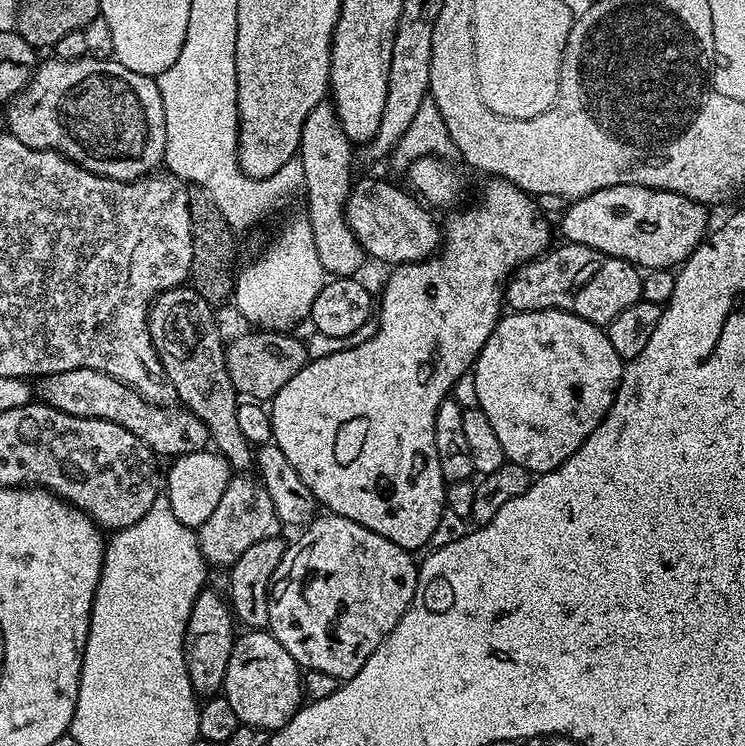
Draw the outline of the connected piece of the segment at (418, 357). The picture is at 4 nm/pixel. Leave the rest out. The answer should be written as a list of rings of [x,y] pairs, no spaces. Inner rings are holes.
[[[492,178],[489,181],[477,204],[472,204],[461,212],[452,212],[448,221],[443,221],[442,243],[435,254],[413,264],[397,264],[389,271],[392,273],[384,284],[384,293],[378,296],[376,333],[353,349],[341,350],[317,360],[309,359],[304,368],[298,370],[298,374],[294,374],[294,378],[290,378],[290,382],[286,382],[286,386],[282,386],[282,390],[278,390],[278,394],[270,401],[273,441],[286,454],[290,466],[298,470],[298,478],[302,478],[302,482],[310,486],[317,501],[323,507],[325,504],[328,507],[325,509],[331,515],[350,518],[366,526],[366,530],[374,530],[374,534],[382,534],[382,538],[390,538],[390,542],[409,550],[417,550],[416,548],[422,547],[428,539],[431,541],[446,516],[446,481],[442,474],[442,466],[438,466],[438,446],[434,446],[434,418],[438,414],[438,406],[453,391],[453,385],[462,375],[469,373],[482,346],[486,346],[506,304],[504,290],[509,276],[527,260],[543,256],[553,243],[552,228],[548,225],[549,217],[541,211],[537,201],[529,193],[508,180]]]

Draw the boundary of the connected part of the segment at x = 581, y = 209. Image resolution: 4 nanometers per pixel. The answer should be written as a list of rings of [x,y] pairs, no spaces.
[[[619,184],[594,194],[581,196],[569,203],[559,217],[560,228],[564,231],[563,239],[569,244],[590,246],[602,254],[622,258],[639,266],[641,269],[670,268],[675,269],[688,259],[690,253],[699,249],[700,243],[710,232],[708,226],[709,209],[696,200],[686,198],[683,191],[667,188],[647,188],[641,184]]]

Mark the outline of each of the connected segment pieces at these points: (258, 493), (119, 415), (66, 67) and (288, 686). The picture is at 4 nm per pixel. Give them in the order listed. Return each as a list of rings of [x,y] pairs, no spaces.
[[[248,474],[233,475],[214,514],[199,526],[200,549],[209,565],[217,564],[223,570],[231,569],[232,564],[242,558],[242,553],[254,546],[254,542],[281,535],[282,525],[274,510],[272,494],[264,489],[259,479],[251,480],[250,477]]]
[[[89,368],[62,370],[58,374],[39,377],[34,392],[43,403],[66,414],[102,418],[130,430],[134,438],[141,440],[160,458],[194,454],[207,449],[210,444],[208,428],[193,412],[183,406],[153,404],[146,397],[140,396],[130,385],[105,372]]]
[[[87,55],[76,60],[51,59],[37,63],[31,82],[7,105],[6,128],[11,136],[28,148],[57,152],[96,176],[111,180],[138,180],[155,173],[166,146],[166,114],[159,83],[151,76],[126,70],[115,58]]]
[[[248,630],[237,635],[230,650],[222,695],[230,702],[234,714],[238,714],[241,724],[275,730],[286,726],[286,722],[290,722],[290,718],[302,706],[302,669],[296,659],[275,640],[271,631]]]

